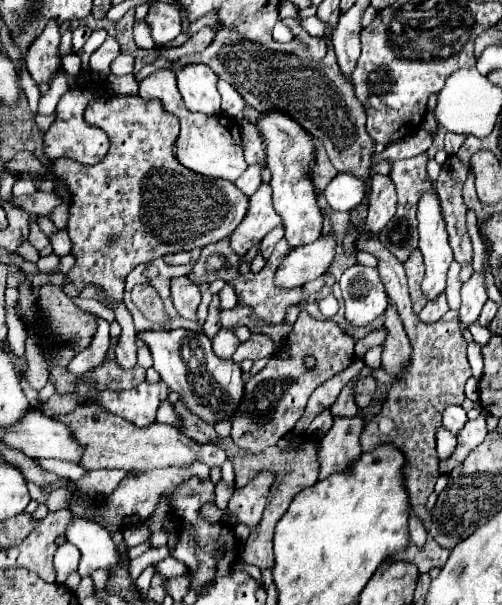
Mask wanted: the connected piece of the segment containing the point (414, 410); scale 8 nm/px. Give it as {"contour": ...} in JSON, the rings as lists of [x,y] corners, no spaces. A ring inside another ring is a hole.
{"contour":[[[368,194],[350,212],[350,220],[358,236],[356,248],[362,252],[370,252],[378,258],[378,268],[380,268],[380,276],[384,276],[388,298],[396,306],[404,330],[412,342],[412,360],[404,370],[404,374],[394,380],[380,414],[366,424],[360,436],[360,444],[362,444],[362,452],[370,452],[382,442],[390,442],[404,452],[406,456],[404,474],[406,474],[406,488],[412,500],[412,510],[416,512],[416,516],[422,520],[424,526],[430,526],[432,518],[430,518],[430,510],[426,508],[426,500],[432,494],[434,484],[440,476],[438,456],[436,456],[436,430],[442,426],[442,412],[452,404],[462,404],[466,398],[464,384],[470,378],[466,340],[462,338],[460,320],[454,310],[446,312],[446,316],[440,318],[438,322],[432,324],[420,322],[420,318],[412,310],[404,264],[396,260],[396,256],[392,256],[372,232],[368,232],[366,216],[368,216]]]}

